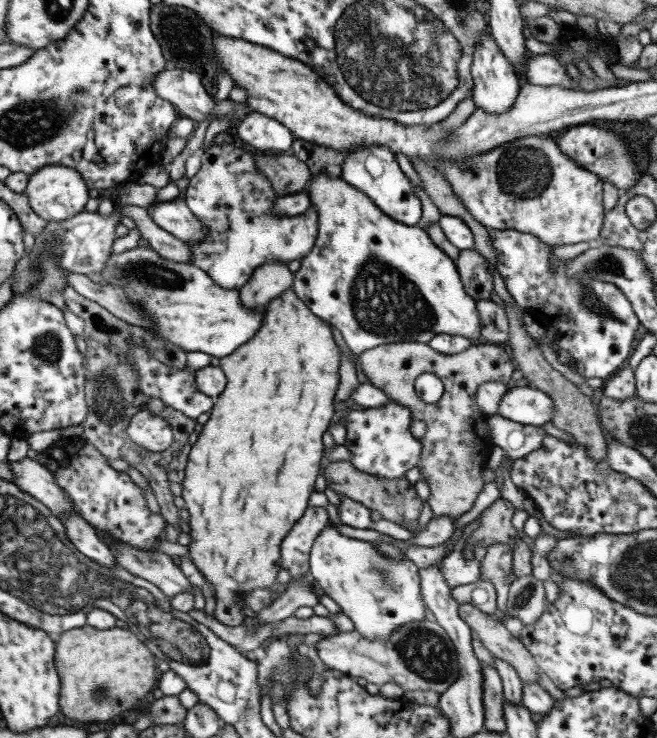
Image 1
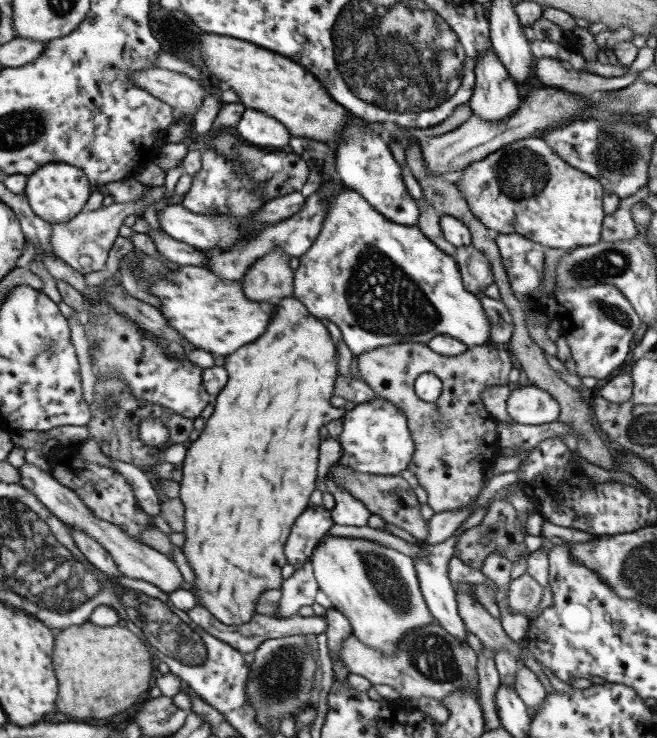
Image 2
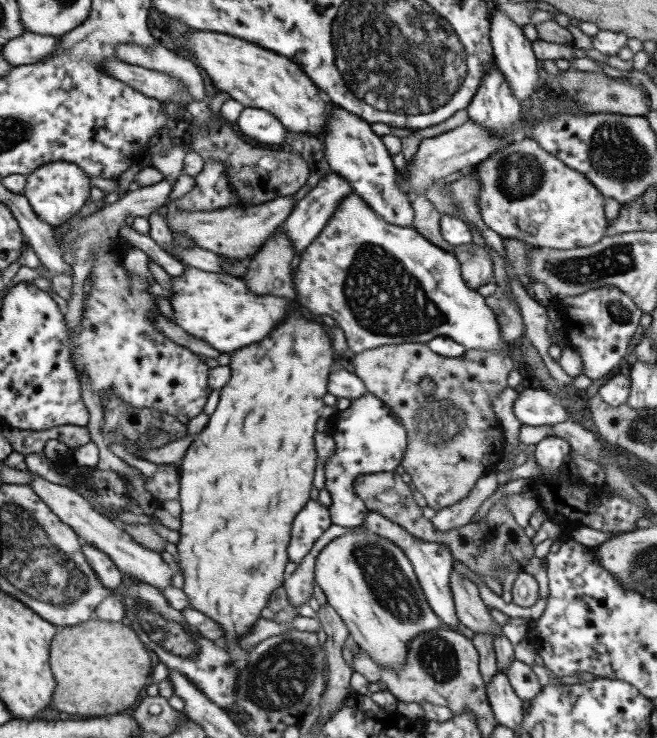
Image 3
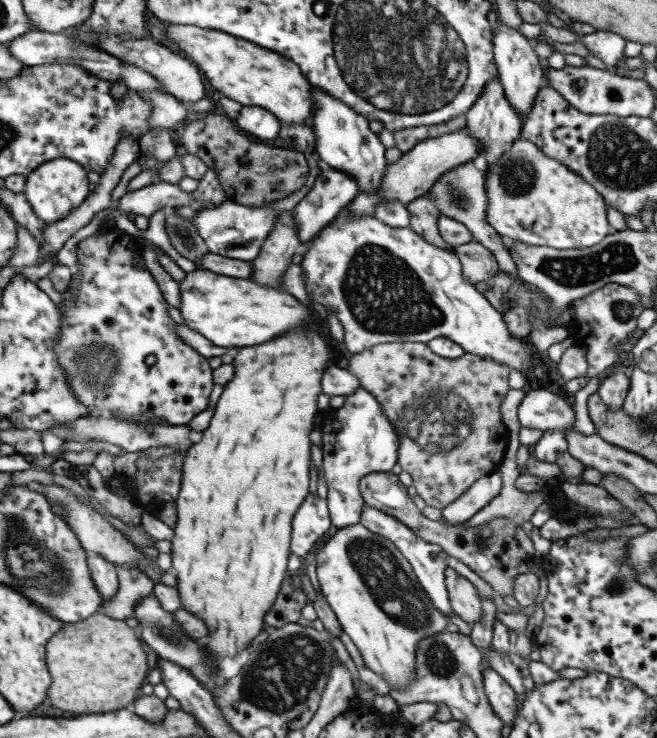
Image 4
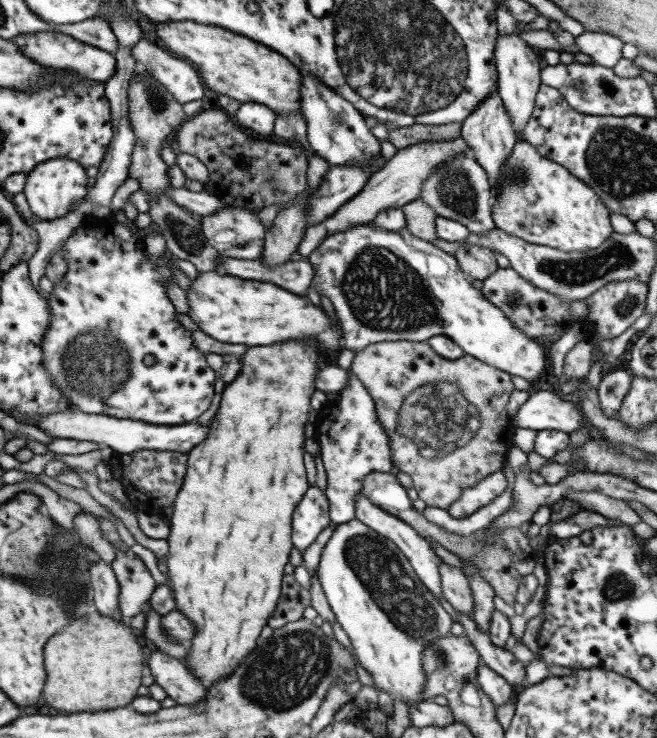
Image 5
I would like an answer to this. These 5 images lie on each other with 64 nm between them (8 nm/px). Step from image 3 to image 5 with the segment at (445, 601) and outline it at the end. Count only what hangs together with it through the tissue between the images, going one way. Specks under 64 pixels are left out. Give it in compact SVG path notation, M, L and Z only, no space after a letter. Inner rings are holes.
M360 492L356 495L355 519L359 520L364 526L370 530L377 532L380 536L391 540L396 548L403 554L403 557L409 562L413 573L423 583L423 586L431 592L435 599L441 598L441 585L439 585L439 566L442 564L441 558L435 554L434 546L428 541L418 536L405 522L398 520L395 516L376 508L375 505L369 503Z

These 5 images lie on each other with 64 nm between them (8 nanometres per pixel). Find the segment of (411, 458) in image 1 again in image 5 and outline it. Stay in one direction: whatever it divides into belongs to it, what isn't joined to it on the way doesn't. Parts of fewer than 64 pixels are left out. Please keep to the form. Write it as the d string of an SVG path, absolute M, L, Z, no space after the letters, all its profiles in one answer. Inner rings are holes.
M347 371L347 386L341 388L337 402L328 402L317 410L312 423L313 438L319 446L319 457L326 474L327 486L324 496L328 501L328 518L331 526L346 524L355 519L356 495L360 492L363 477L370 472L388 472L391 466L389 437L383 431L375 403L359 382L359 379Z

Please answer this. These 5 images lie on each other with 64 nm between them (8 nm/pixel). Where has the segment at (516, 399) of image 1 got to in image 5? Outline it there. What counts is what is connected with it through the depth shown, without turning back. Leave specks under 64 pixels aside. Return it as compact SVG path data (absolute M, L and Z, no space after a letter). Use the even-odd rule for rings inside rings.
M534 387L512 420L515 428L559 430L571 433L583 425L573 400L565 401L548 388Z

